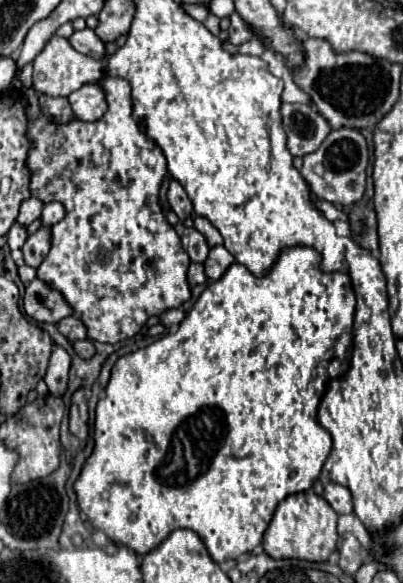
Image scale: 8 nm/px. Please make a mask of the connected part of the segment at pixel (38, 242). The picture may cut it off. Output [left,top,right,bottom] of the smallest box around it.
[23,228,51,268]

